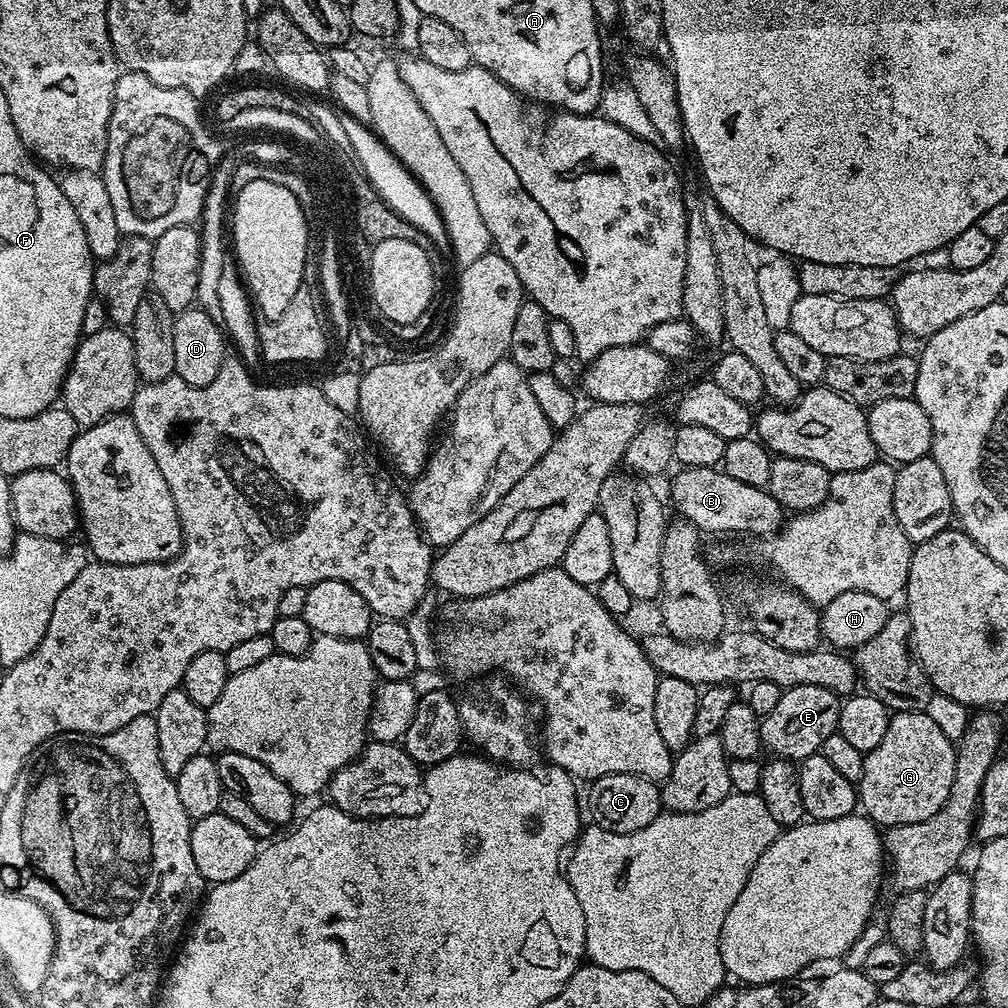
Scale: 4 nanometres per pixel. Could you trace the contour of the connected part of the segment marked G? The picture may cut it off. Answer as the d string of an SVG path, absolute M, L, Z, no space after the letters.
M927 711L897 712L886 726L882 742L873 752L864 758L862 778L858 785L858 804L863 815L877 826L895 826L922 822L930 819L946 802L950 786L954 786L954 766L956 765L956 748L954 740L940 729L940 724Z

